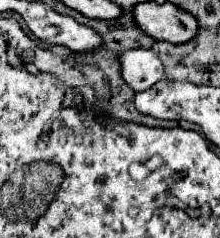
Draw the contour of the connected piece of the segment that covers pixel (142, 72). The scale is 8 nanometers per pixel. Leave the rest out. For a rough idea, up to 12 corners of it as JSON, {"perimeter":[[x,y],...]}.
{"perimeter":[[149,49],[117,53],[119,73],[139,93],[163,79]]}

